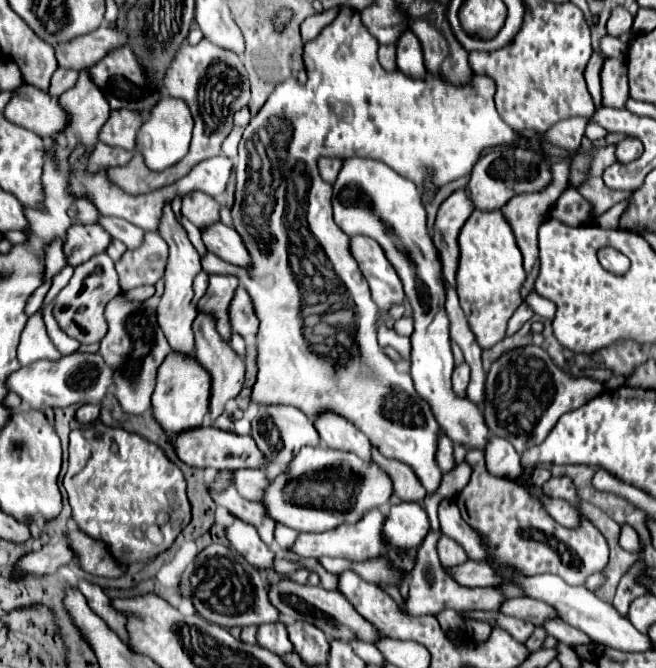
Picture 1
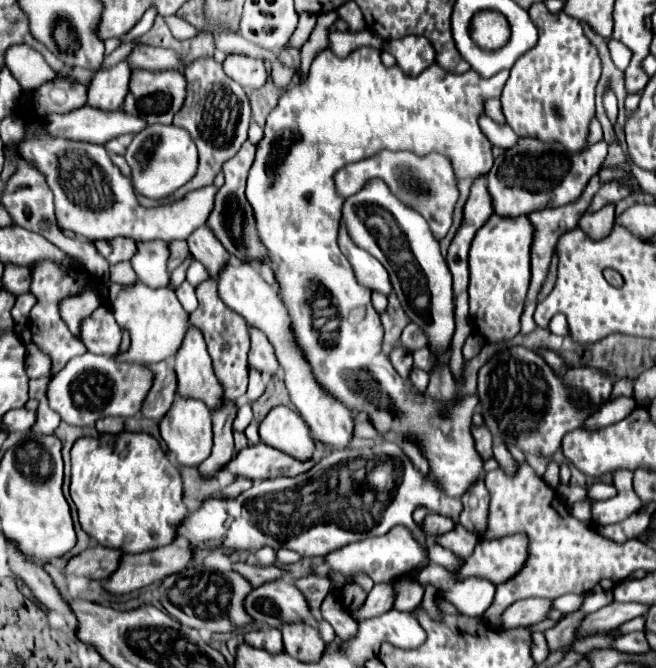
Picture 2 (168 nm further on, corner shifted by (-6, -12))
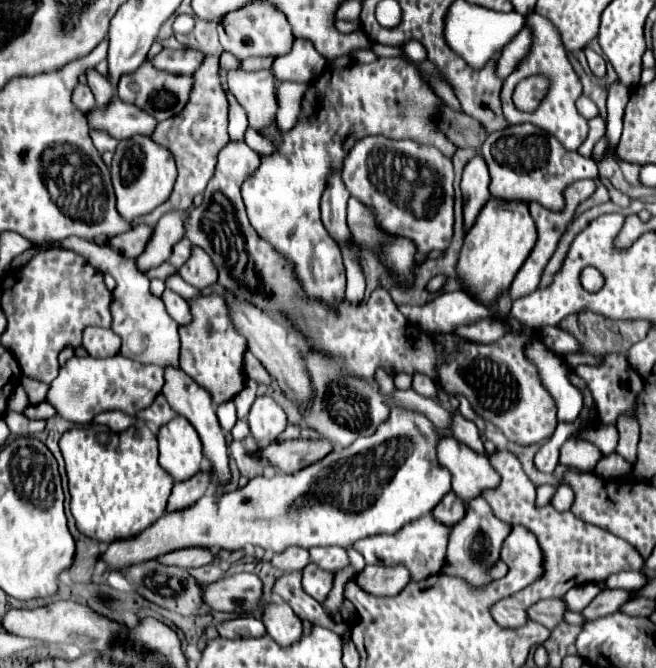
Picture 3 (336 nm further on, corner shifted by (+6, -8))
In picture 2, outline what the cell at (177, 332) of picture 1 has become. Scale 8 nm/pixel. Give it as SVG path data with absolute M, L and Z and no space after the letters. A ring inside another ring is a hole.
M188 322L188 336L184 336L184 344L180 352L174 356L176 376L178 376L178 394L184 398L196 398L208 404L210 410L222 402L224 390L214 376L212 358L204 348L204 336L192 328Z

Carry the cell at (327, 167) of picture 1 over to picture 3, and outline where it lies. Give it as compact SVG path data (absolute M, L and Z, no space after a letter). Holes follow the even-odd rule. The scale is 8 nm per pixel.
M366 136L364 140L356 140L352 152L344 158L342 180L348 192L368 204L376 214L376 224L380 230L390 236L402 236L414 242L416 256L414 262L422 266L432 250L446 250L454 236L454 168L452 160L442 156L438 148L416 144L416 140L392 140L386 136Z

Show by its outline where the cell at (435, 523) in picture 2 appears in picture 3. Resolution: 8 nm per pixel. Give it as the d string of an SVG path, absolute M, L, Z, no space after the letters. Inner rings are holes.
M448 492L448 496L444 496L444 500L440 500L440 504L432 510L432 516L442 524L452 526L458 520L462 520L464 512L466 512L466 504L454 492Z

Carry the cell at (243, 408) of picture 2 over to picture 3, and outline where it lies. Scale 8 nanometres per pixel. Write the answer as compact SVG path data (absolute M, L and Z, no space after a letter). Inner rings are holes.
M225 402L218 406L218 410L216 410L216 414L218 414L218 420L220 420L220 424L222 424L222 428L224 428L224 432L230 432L232 430L232 426L236 424L236 408L234 408L234 402Z

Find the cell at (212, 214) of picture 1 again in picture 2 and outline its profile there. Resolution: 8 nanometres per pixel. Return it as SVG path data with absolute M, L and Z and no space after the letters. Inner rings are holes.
M200 226L196 228L196 232L192 232L192 236L186 238L186 242L192 256L200 260L208 268L210 278L216 280L220 268L228 262L228 256L230 256L226 248L220 244L220 240L212 236L212 230L208 226Z

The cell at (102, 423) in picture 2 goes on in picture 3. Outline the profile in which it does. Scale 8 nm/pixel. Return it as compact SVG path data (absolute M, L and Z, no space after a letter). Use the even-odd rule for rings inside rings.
M110 410L110 412L100 412L100 414L94 418L94 422L110 426L112 432L124 432L124 430L128 430L130 426L136 424L136 416L128 416L126 412L120 412L120 410Z

